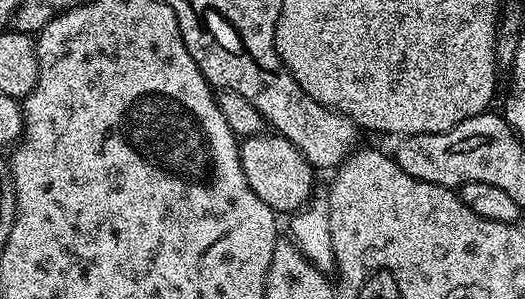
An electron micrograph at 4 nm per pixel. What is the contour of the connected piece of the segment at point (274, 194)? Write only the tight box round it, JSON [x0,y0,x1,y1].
[238,133,316,212]

